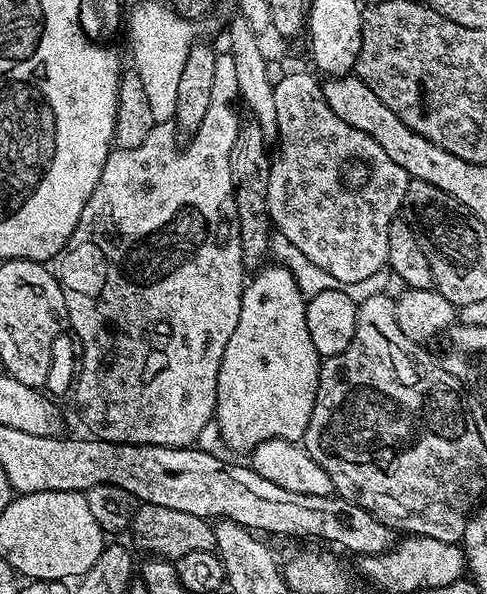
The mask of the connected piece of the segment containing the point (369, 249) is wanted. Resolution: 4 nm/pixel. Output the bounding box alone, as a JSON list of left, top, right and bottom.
[266,70,409,284]

